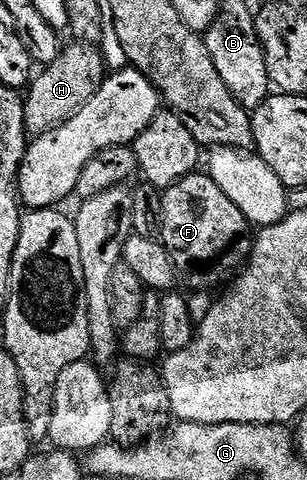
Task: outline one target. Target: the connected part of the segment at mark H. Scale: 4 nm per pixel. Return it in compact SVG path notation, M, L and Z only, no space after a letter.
M71 41L71 44L64 46L59 53L58 58L54 60L54 62L48 64L42 71L44 71L40 76L39 74L31 81L30 85L26 88L25 91L25 98L23 100L23 108L25 109L25 125L27 126L28 132L32 136L36 135L44 135L46 131L52 131L54 127L60 127L63 122L66 121L69 117L73 117L75 114L77 114L80 109L82 109L83 106L87 104L89 101L89 97L93 97L95 94L99 92L101 89L101 85L103 84L104 79L107 78L109 74L109 67L106 67L105 64L103 64L103 55L101 52L99 52L100 48L98 46L89 44L89 43L81 43L78 41Z

